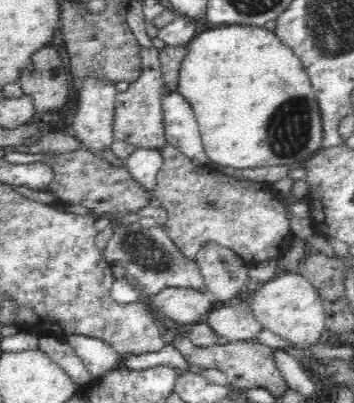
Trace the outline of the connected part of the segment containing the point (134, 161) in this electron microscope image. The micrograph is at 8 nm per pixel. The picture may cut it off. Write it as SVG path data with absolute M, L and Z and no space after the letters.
M137 148L125 159L129 173L145 188L153 190L156 185L157 171L163 163L160 150Z

